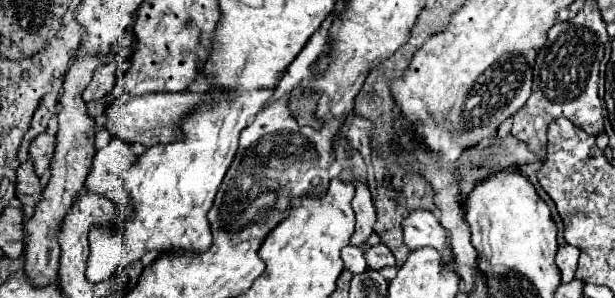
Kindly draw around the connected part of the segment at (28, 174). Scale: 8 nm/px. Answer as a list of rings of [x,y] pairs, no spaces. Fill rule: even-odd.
[[[25,161],[17,169],[17,197],[23,203],[23,213],[27,219],[35,213],[35,207],[37,207],[41,195],[43,195],[41,181],[39,181],[37,173],[33,171],[33,163]]]

